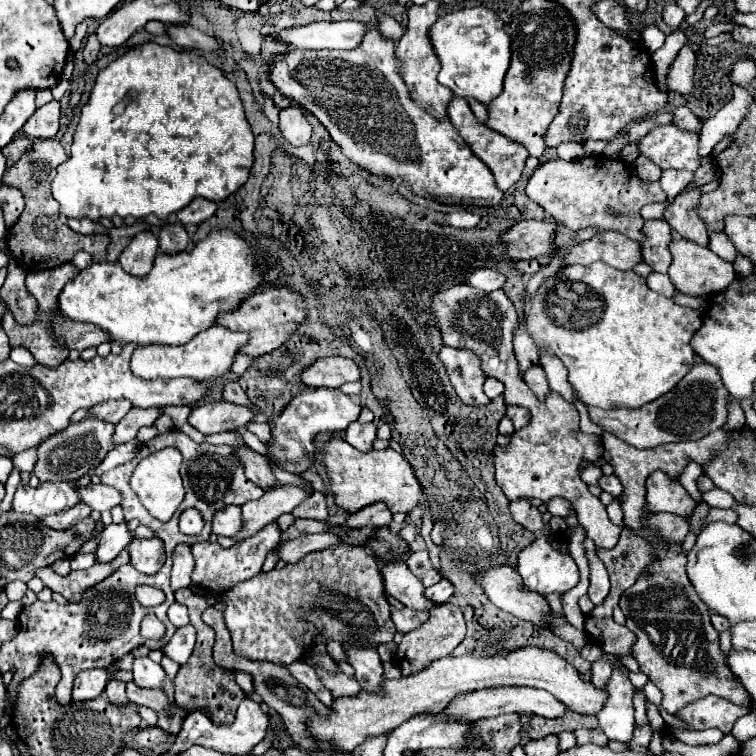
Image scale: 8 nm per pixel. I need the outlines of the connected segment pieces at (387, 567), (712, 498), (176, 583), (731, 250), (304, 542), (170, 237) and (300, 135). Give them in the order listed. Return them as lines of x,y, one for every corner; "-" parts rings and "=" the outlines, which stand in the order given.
400,560
394,564
384,564
382,576
384,576
386,595
406,604
408,608
428,612
430,608
438,606
424,596
424,585
416,576
412,576
412,572
406,566
405,561
=
714,488
714,490
706,492
702,500
704,500
704,502
708,502
710,506
714,506
714,508
732,508
732,506
736,504
736,500
734,500
728,492
718,490
718,488
=
180,544
176,546
174,554
172,554
174,566
172,566
172,590
180,590
180,588
188,588
190,586
190,574
194,568
194,560
190,554
190,546
188,544
=
722,230
720,232
710,232
708,248
726,262
734,262
734,258
736,258
736,248
734,248
732,240
726,236
726,232
722,232
=
320,532
320,534
312,534
312,536
302,536
302,538
294,538
288,540
284,544
276,546
276,556
286,562
286,564
296,564
300,562
306,554
320,550
320,548
330,548
336,546
340,542
338,536
330,534
330,532
=
164,224
158,230
158,240
162,254
178,254
188,246
188,232
182,224
=
296,106
280,110
280,124
278,124
282,136
292,144
292,146
306,146
312,134
312,128
308,120
302,116
302,112

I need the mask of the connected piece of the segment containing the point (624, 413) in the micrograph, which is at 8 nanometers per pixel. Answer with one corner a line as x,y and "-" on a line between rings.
696,362
692,372
688,372
688,376
684,376
684,380
672,392
668,392
668,396
662,396
660,400
654,400
652,404
646,404
640,410
602,410
596,406
588,406
588,414
590,420
598,424
604,432
618,436
620,440
636,448
656,448
666,442
700,440
710,432
722,428
728,416
726,396
728,390
724,388
724,384
720,384
716,368
704,362

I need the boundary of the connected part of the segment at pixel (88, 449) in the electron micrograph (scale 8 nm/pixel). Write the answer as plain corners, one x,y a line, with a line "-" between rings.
84,418
72,424
68,430
62,430
40,444
34,474
40,478
40,482
46,482
46,480
74,482
82,478
84,474
92,472
104,460
104,456
114,448
112,432
114,432
114,424
96,420
96,418

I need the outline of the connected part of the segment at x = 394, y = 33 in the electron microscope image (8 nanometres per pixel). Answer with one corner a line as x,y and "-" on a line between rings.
376,10
376,18
378,18
378,30
386,36
386,38
392,38
392,40
400,40
400,36
404,34
404,30
402,30
402,26
394,20
394,18
390,18
388,14
384,14
382,10

